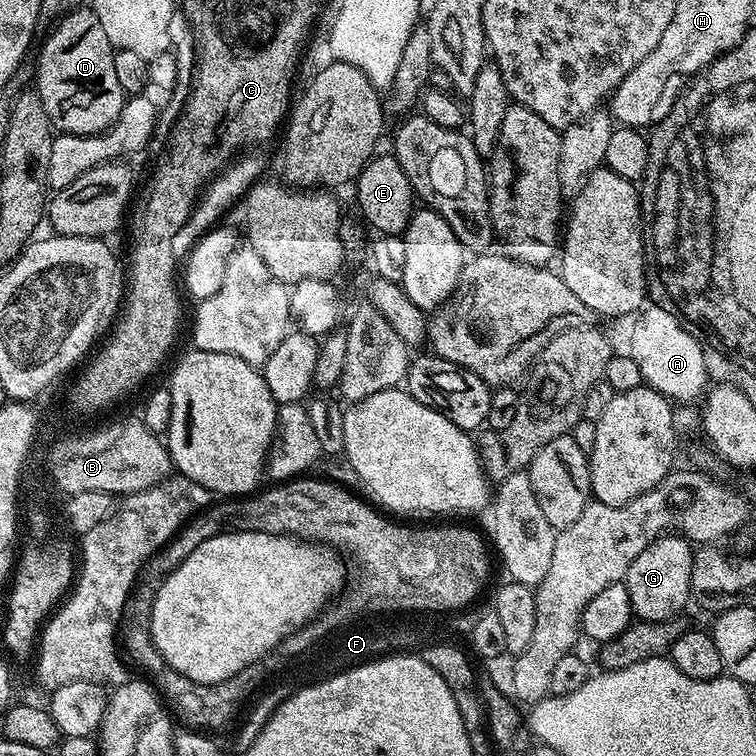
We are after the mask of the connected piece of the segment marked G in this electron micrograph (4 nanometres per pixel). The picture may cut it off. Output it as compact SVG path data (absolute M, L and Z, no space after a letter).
M675 534L659 536L634 562L622 581L628 587L633 613L640 620L671 620L681 615L692 594L692 554L694 548L684 537Z

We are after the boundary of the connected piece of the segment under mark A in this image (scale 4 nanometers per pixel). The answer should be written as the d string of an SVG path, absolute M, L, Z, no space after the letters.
M652 304L641 309L632 322L627 351L634 362L638 362L644 384L672 402L692 402L695 396L702 395L704 387L710 384L710 377L701 346L678 320L669 311Z

